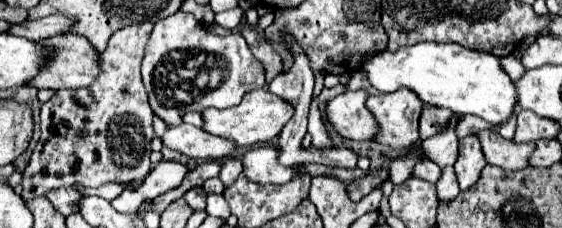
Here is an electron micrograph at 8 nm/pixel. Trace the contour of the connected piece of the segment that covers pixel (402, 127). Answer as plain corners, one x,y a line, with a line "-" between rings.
399,88
391,94
369,96
367,108
375,114
381,126
381,132
375,138
377,142
397,150
409,150
415,146
415,142
419,142
417,126
423,102
409,88

